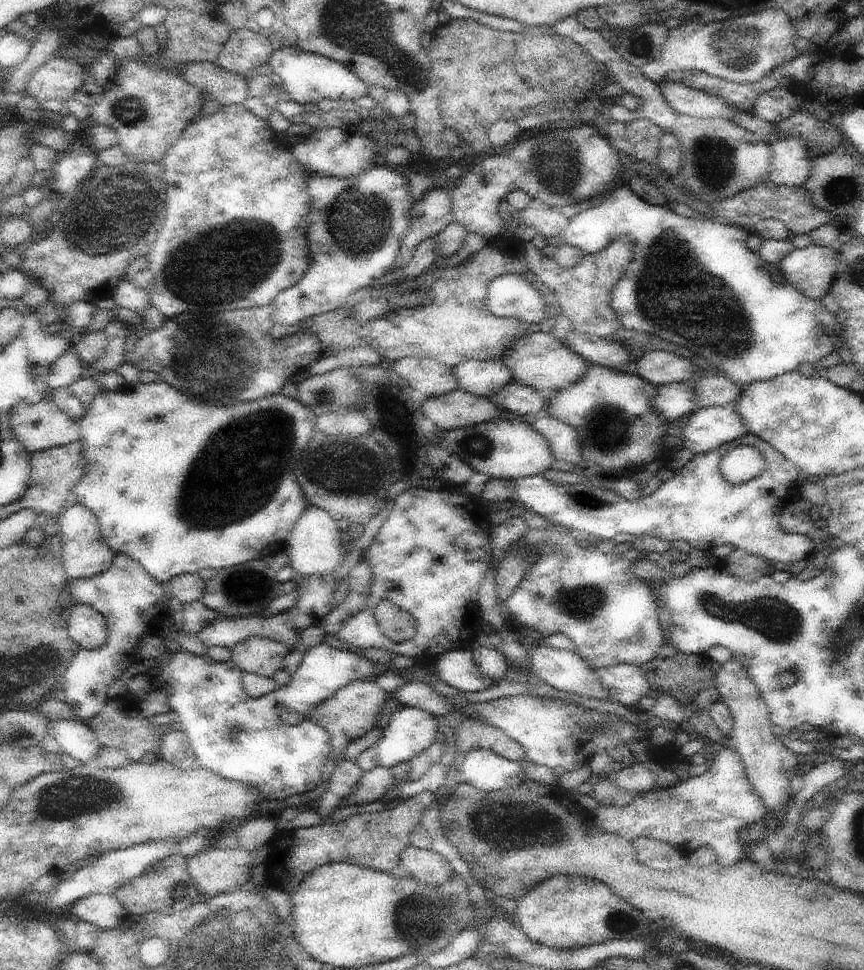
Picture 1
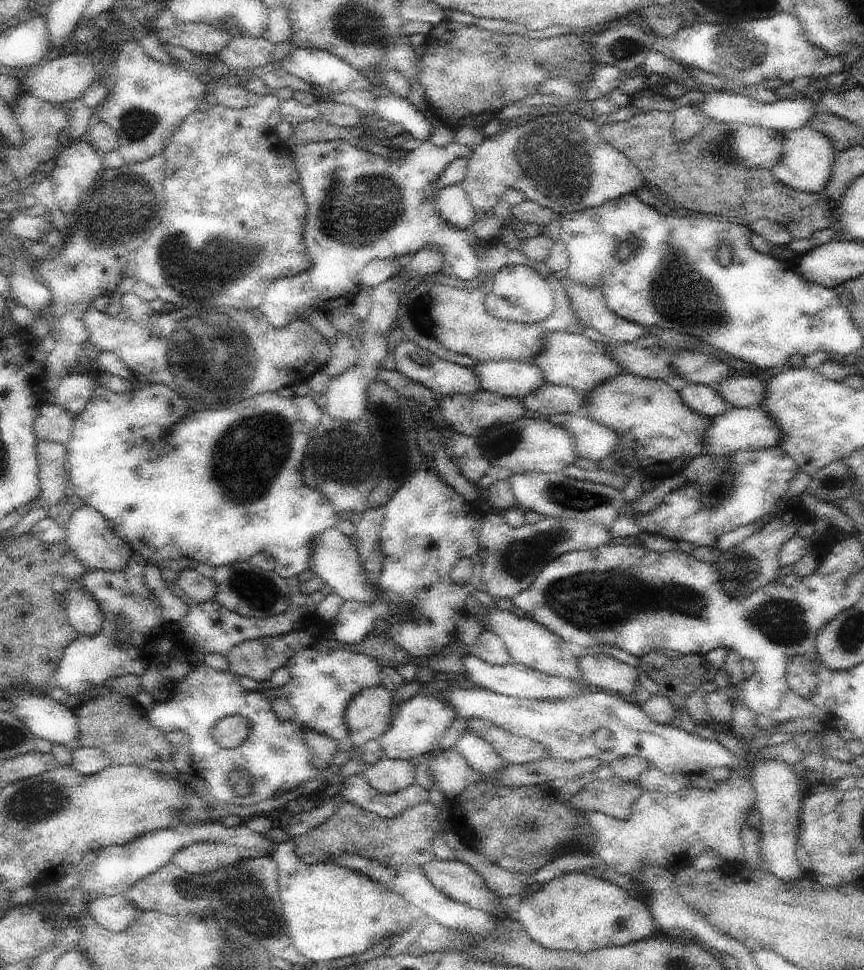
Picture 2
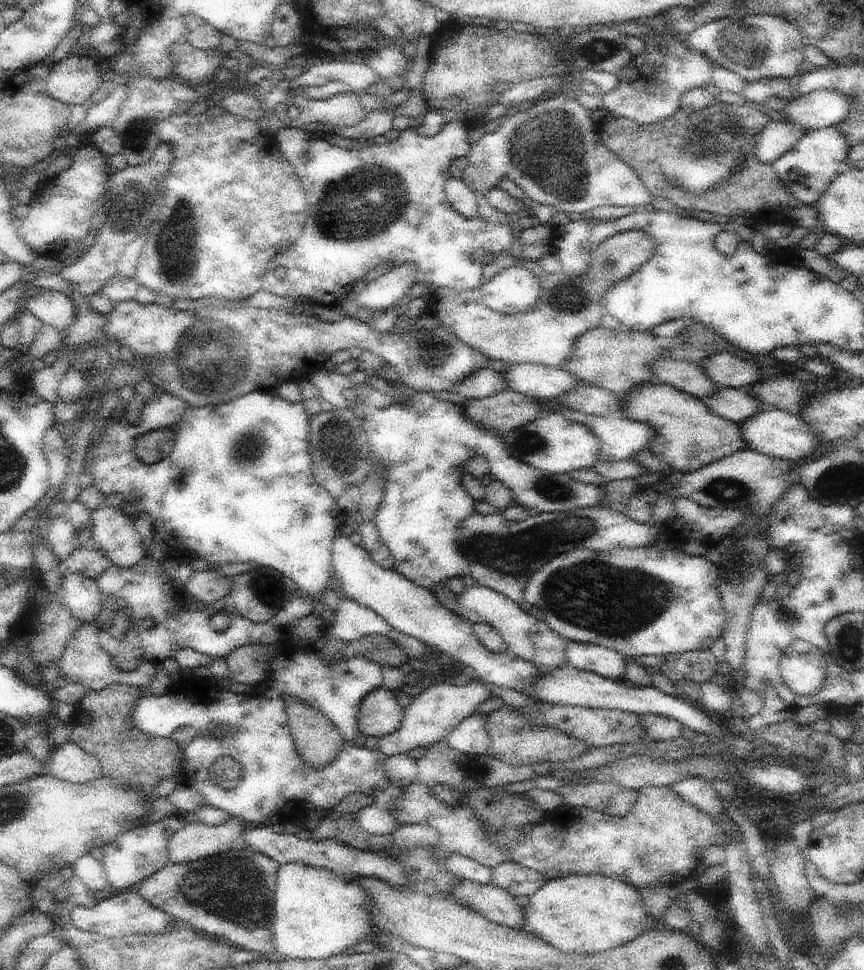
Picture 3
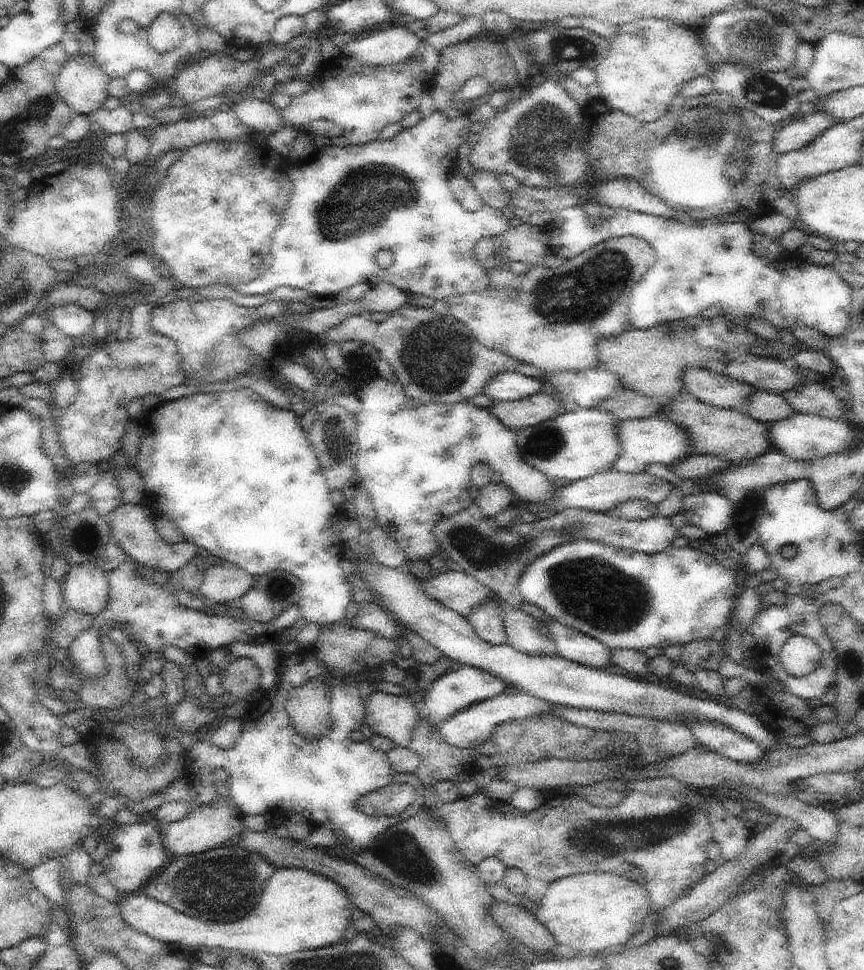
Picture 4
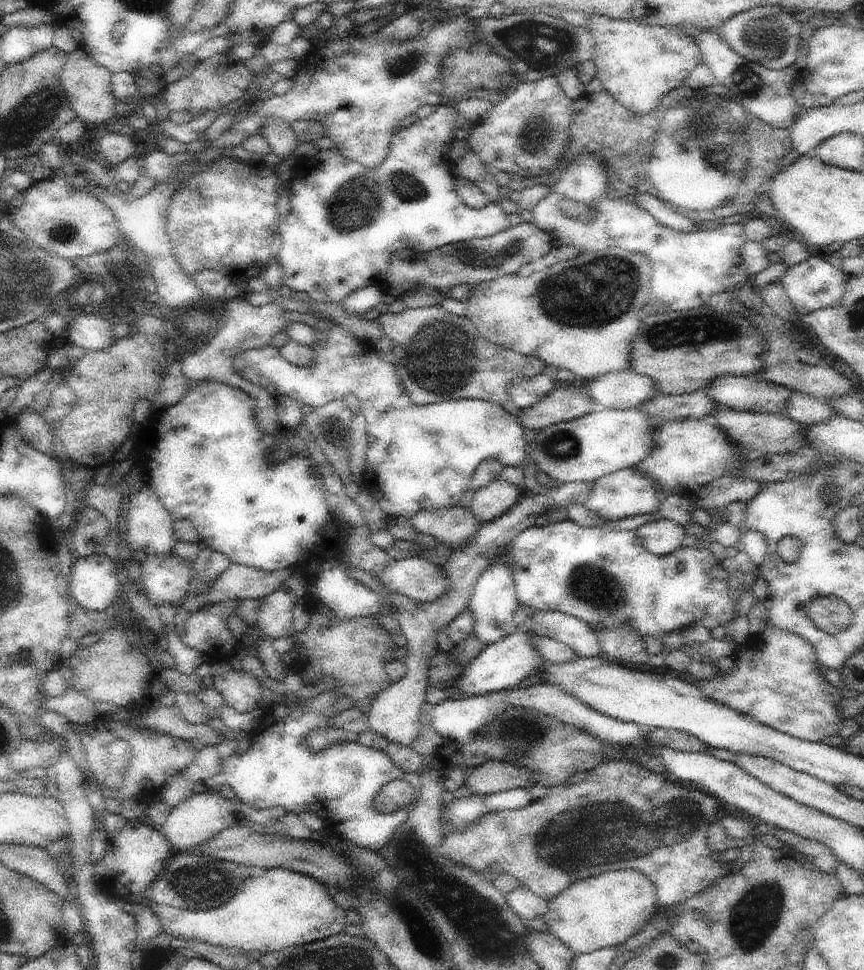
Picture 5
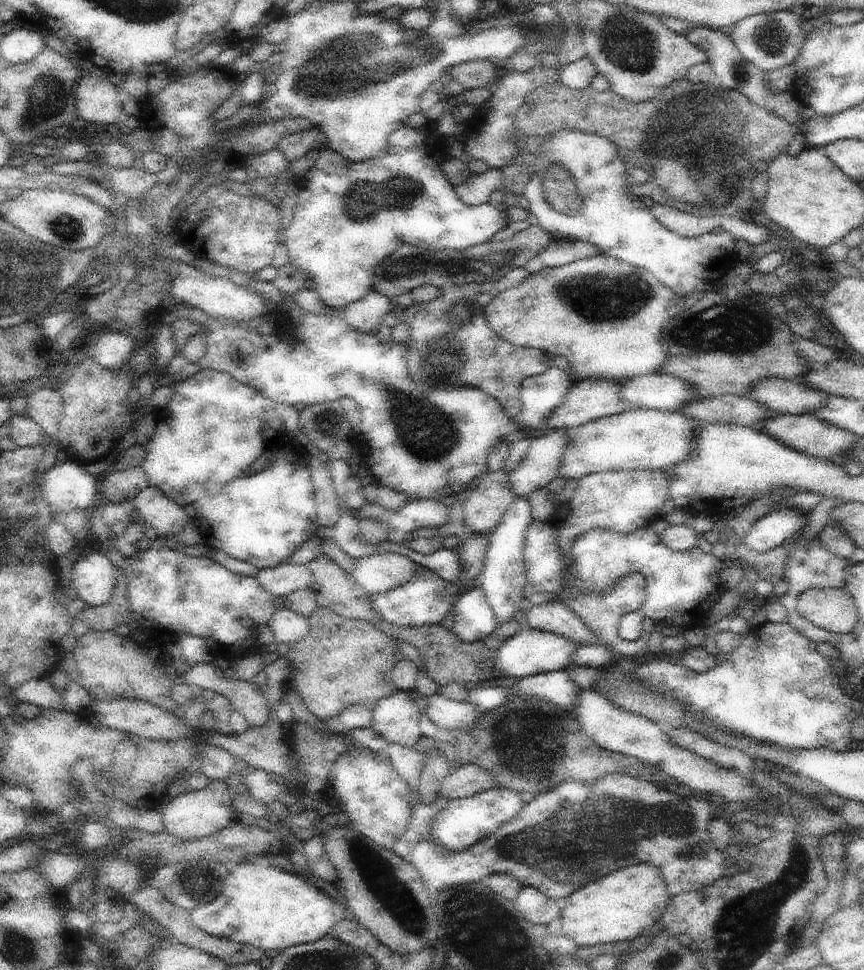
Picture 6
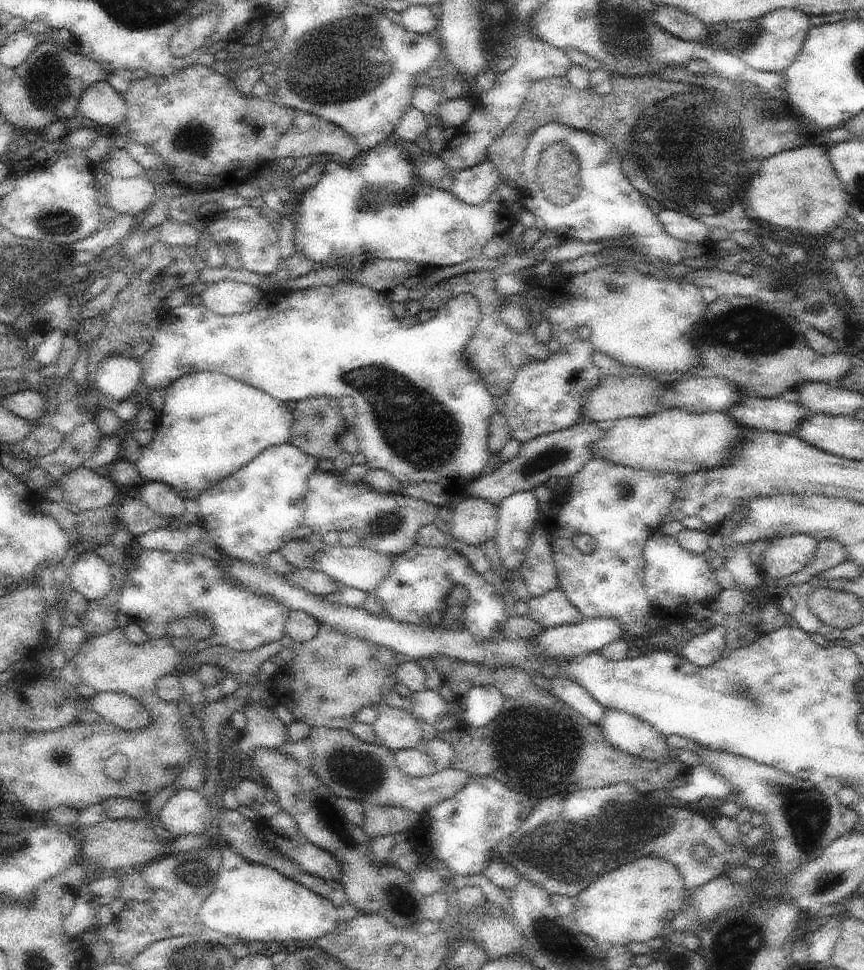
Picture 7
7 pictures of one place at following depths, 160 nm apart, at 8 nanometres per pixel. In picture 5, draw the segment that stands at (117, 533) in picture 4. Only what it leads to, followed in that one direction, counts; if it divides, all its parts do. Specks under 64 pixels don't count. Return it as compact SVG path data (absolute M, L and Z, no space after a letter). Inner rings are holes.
M150 486L142 487L129 500L126 543L132 551L170 556L176 546L174 518Z

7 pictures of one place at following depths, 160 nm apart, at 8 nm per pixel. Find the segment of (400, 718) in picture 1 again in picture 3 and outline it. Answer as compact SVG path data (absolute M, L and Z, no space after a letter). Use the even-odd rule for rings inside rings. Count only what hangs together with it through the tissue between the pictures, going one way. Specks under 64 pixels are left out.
M478 681L460 686L446 683L431 685L430 688L423 689L421 693L414 696L412 703L404 709L400 728L376 740L375 745L387 757L408 753L418 746L427 749L439 740L447 739L448 735L490 696L489 688Z

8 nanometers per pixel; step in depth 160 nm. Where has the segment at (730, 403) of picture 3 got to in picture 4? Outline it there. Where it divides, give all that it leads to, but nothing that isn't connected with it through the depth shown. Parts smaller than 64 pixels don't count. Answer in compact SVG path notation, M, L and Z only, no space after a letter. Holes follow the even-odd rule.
M752 391L744 413L758 422L770 425L796 412L780 395L768 391Z

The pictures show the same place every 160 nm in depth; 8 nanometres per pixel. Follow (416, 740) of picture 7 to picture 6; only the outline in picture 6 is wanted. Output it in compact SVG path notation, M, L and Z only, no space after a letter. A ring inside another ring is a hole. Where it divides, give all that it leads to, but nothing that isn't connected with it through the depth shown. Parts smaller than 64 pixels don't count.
M398 689L392 696L379 700L374 710L371 710L373 712L372 729L389 743L416 748L422 736L422 732L420 731L420 715L422 712L416 700L411 697L410 692L417 693L416 691Z

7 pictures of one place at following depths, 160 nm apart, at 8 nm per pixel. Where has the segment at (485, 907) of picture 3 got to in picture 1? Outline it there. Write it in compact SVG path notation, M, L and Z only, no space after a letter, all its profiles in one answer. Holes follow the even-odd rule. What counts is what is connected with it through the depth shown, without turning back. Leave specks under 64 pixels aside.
M408 845L401 854L401 861L408 875L424 881L430 886L442 886L448 883L453 872L451 864L445 856L430 849L421 849Z

